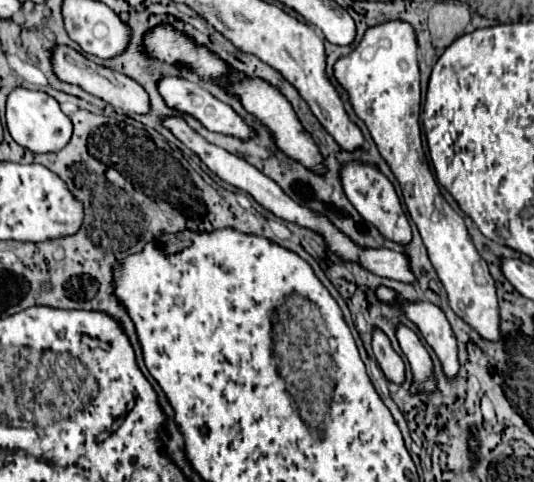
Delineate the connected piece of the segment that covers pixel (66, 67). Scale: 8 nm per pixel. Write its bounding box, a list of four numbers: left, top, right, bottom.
[52,47,150,115]

